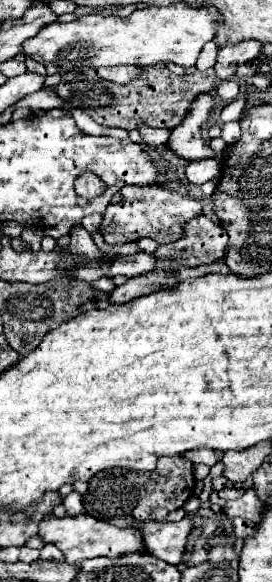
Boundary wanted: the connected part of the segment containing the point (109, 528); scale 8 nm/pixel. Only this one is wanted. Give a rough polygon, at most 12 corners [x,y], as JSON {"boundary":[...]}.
{"boundary":[[89,514],[45,516],[39,536],[65,562],[147,554],[141,530]]}

